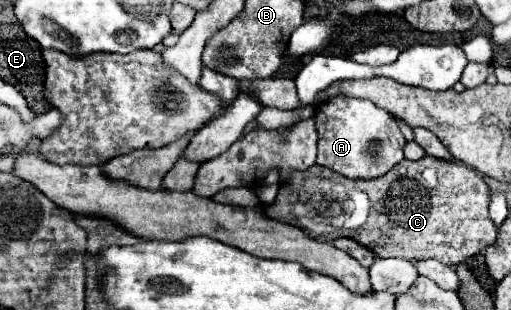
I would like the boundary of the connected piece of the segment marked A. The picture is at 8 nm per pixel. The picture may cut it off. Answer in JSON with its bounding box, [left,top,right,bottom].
[315,96,405,178]

